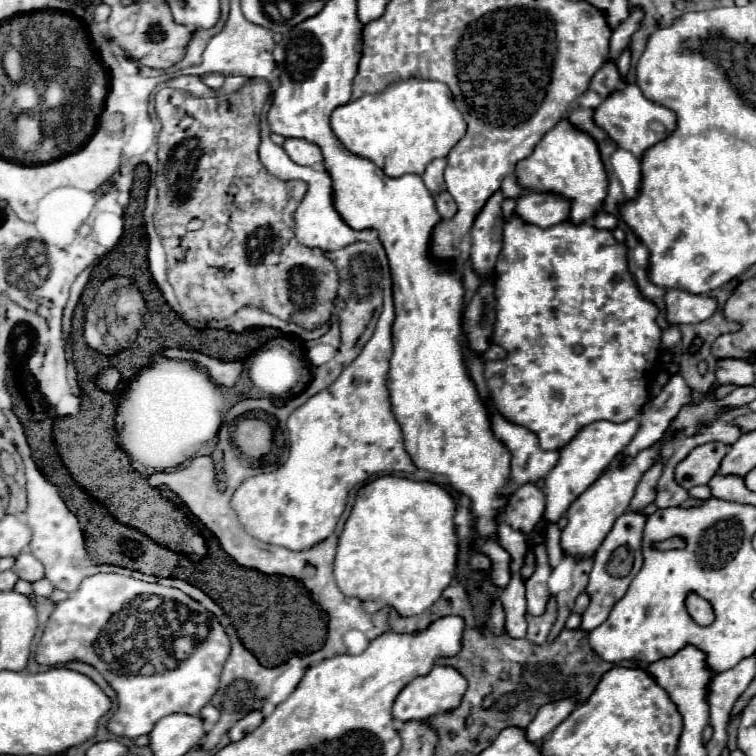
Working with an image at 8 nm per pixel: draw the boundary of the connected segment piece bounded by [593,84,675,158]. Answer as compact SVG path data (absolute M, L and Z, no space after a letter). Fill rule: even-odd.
M625 84L623 90L611 92L611 96L603 98L603 102L593 110L593 116L595 116L595 124L599 124L599 128L603 128L619 148L629 150L637 158L641 158L641 154L649 146L669 136L675 128L675 114L669 108L663 108L647 100L637 84Z

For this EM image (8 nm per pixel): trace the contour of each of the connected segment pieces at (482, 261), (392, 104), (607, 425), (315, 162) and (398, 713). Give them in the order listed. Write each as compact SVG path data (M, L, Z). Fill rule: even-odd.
M495 192L491 200L483 206L483 212L475 218L471 228L473 244L471 244L471 262L479 274L493 274L495 260L501 252L503 240L503 218L501 218L501 202L503 192Z
M417 78L393 82L377 94L335 108L331 128L349 152L371 160L393 178L407 172L423 174L431 160L445 158L467 134L467 124L459 108L455 108L451 90L443 82Z
M597 420L595 424L589 424L583 428L575 440L571 440L569 446L559 450L559 462L545 478L545 496L547 496L547 510L545 518L551 522L557 522L569 508L569 504L583 494L601 474L603 470L625 450L639 426L639 420L625 420L623 424L611 424L611 420Z
M287 138L283 148L285 148L285 152L289 154L289 158L295 164L301 164L301 166L323 166L323 154L319 152L317 144L311 144L311 142L299 140L299 138Z
M435 664L429 674L411 680L399 692L399 696L395 698L395 704L393 704L393 718L395 720L401 720L401 722L407 722L407 720L431 718L431 716L435 716L439 712L453 710L453 708L459 706L461 696L465 694L465 690L467 690L467 680L463 680L463 676L455 668Z

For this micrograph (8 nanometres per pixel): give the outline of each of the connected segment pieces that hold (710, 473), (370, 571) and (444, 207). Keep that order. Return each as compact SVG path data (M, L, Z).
M707 442L691 450L689 456L675 468L679 484L687 490L699 484L707 484L719 472L719 464L727 454L727 448L729 446L723 442Z
M381 476L381 478L375 478L375 480L367 482L363 488L357 490L355 504L353 504L351 514L349 514L349 518L345 522L345 528L343 528L341 536L339 536L337 554L335 554L335 580L339 584L339 590L345 596L357 596L361 600L367 600L369 596L383 598L383 600L387 600L389 606L399 610L399 614L403 614L403 616L411 616L411 614L419 614L419 612L427 610L441 596L441 592L449 586L449 582L453 578L455 560L457 560L457 528L455 528L453 516L455 516L455 500L453 500L453 496L447 490L443 490L441 486L433 484L433 482L417 482L417 480L409 480L409 478L401 478L401 476Z
M449 192L439 194L435 198L435 204L437 204L437 210L443 216L443 220L451 220L451 216L455 216L455 200L451 200Z

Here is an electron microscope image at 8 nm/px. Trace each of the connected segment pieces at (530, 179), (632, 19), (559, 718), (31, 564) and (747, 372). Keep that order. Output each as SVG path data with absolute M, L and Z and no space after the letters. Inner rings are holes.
M561 120L543 140L539 140L533 154L517 164L515 176L517 184L525 190L555 192L557 196L563 196L563 200L571 200L569 220L573 224L589 222L601 210L607 196L607 174L595 140L585 132L575 130L567 120Z
M633 6L631 8L631 14L627 16L627 20L623 20L611 34L611 52L609 56L611 58L617 58L621 54L623 48L629 46L629 38L631 34L641 26L641 20L643 20L643 10L639 6Z
M571 696L571 698L559 700L559 702L551 702L551 704L545 704L543 708L539 708L535 720L525 728L527 730L527 738L531 742L543 740L547 734L551 734L571 714L575 704L577 704L577 700Z
M21 552L21 554L17 556L15 572L19 574L21 580L37 582L37 580L43 578L43 564L39 564L39 560L37 560L35 556L31 556L29 552Z
M735 358L719 360L719 366L717 366L717 382L719 384L733 382L737 386L753 386L755 384L753 364L749 364L745 360L735 360Z

